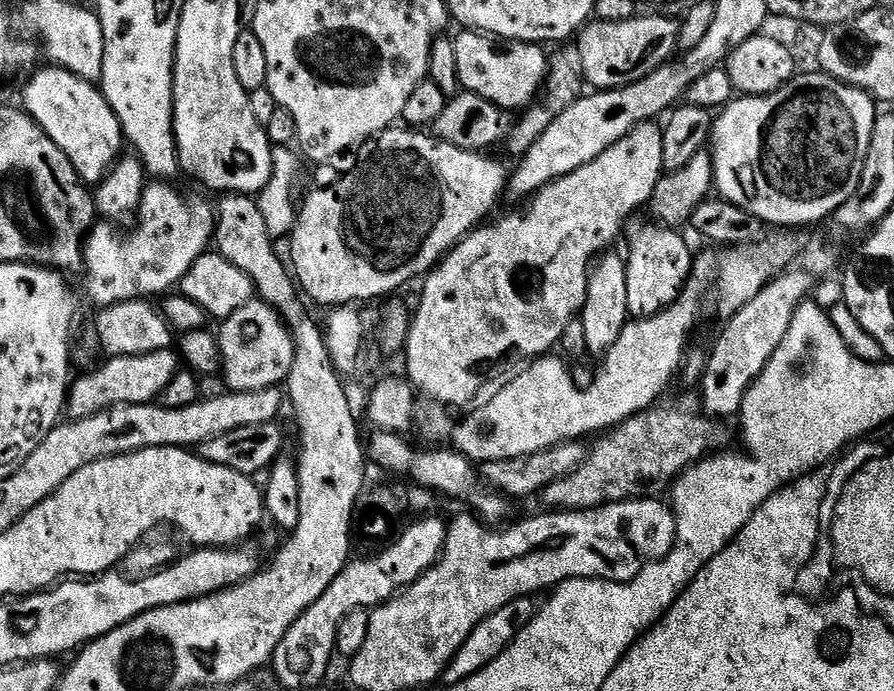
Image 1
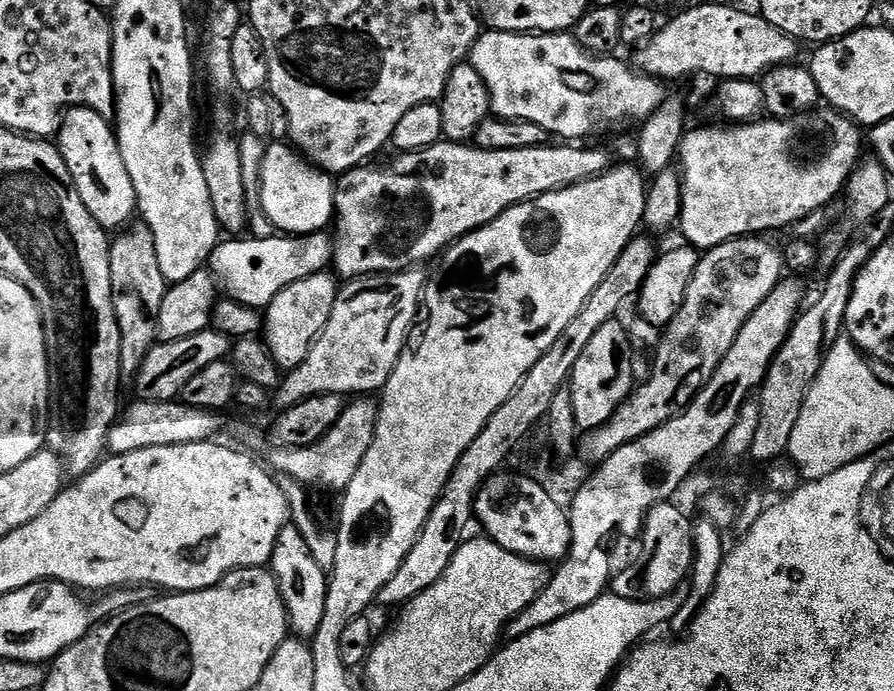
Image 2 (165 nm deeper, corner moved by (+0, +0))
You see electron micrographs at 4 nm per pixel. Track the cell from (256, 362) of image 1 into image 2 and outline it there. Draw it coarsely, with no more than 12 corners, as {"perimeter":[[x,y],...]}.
{"perimeter":[[337,277],[286,286],[262,332],[281,369],[297,368],[330,322]]}

